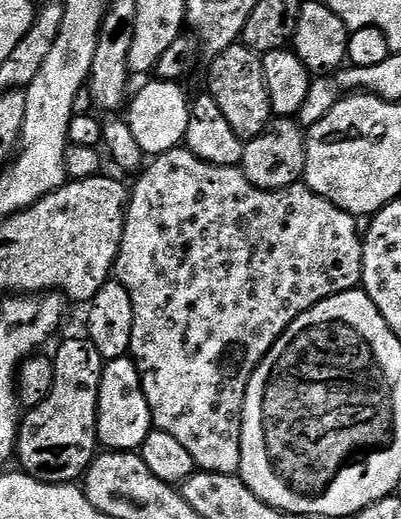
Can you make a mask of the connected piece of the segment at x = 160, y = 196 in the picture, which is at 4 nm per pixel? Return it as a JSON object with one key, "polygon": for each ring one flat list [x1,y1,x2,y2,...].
{"polygon":[[179,146,179,147,177,147,177,148,173,148,173,149,172,149,172,150,168,150,168,151,167,151,167,152,165,152,165,153,164,153,164,154,160,154,160,155,159,155,159,156,155,156,155,157,153,157,153,159,151,159,151,160,150,160,150,161,149,161,149,163,147,163,147,164,146,164,146,165,145,165,145,167,143,167,143,168,142,168,142,169,141,169,141,172,140,172,140,175,139,175,139,176,138,176,138,177,137,177,137,179,138,179,138,178,139,178,139,180,138,180,138,181,136,181,136,182,135,182,135,184,134,184,134,188,133,188,133,184,132,184,132,191,131,191,131,192,130,192,130,193,129,193,129,196,128,196,128,203,127,203,127,205,126,205,126,225,125,225,125,226,124,226,124,234,123,234,123,235,122,235,122,241,121,241,121,242,120,242,120,250,119,250,119,251,118,251,118,261,116,261,116,262,115,262,115,263,114,263,114,271,113,271,113,275,114,275,114,276,115,276,115,277,116,277,116,278,117,278,117,280,118,280,118,281,120,281,120,283,122,283,122,284,123,284,123,286,125,286,125,288,126,288,126,289,127,289,127,290,128,290,128,294,129,294,129,295,130,295,130,297,131,297,131,298,132,298,132,310,133,310,133,311,134,311,134,325,133,325,133,326,132,326,132,342,131,342,131,343,130,343,130,350,129,350,129,355,130,355,130,356,131,356,131,357,132,357,132,359,133,359,133,362,134,362,134,365,135,365,135,366,136,366,136,367,138,367,138,373,139,373,139,374,140,374,140,378,141,378,141,379,142,379,142,385,143,385,143,386,144,386,144,398,148,398,148,406,149,406,149,407,150,407,150,409,151,409,151,410,152,410,152,418,153,418,153,419,154,419,154,428,155,428,155,429,157,429,157,431,160,431,160,432,163,432,163,433,164,433,164,434,172,434,172,438,176,438,176,439,178,439,178,441,180,441,180,442,181,442,181,444,182,444,182,445,184,445,184,447,186,447,186,448,187,448,187,449,188,449,188,454,192,454,192,458,193,458,193,459,194,459,194,463,195,463,195,465,197,465,197,467,198,467,198,468,199,468,199,469,201,469,201,471,204,471,204,472,215,472,215,473,216,473,216,474,228,474,228,475,229,475,229,476,232,476,232,475,235,475,235,473,237,473,237,471,238,471,238,467,239,467,239,466,240,466,240,434,241,434,241,433,242,433,242,411,243,411,243,410,244,410,244,402,245,402,245,401,246,401,246,391,247,391,247,390,248,390,248,382,249,382,249,381,250,381,250,379,251,379,251,378,252,378,252,374,253,374,253,373,254,373,254,371,255,371,255,370,256,370,256,369,258,369,258,367,259,367,259,366,260,366,260,362,261,362,261,361,262,361,262,360,263,360,263,358,264,358,264,357,266,357,266,356,267,356,267,354,268,354,268,353,270,353,270,351,271,351,271,350,272,350,272,346,273,346,273,345,274,345,274,343,275,343,275,342,276,342,276,341,278,341,278,339,279,339,279,338,281,338,281,336,282,336,282,335,283,335,283,334,284,334,284,330,288,330,288,326,292,326,292,322,296,322,296,318,300,318,300,314,304,314,304,313,305,313,305,312,307,312,307,311,308,311,308,310,312,310,312,306,316,306,316,305,317,305,317,304,319,304,319,303,320,303,320,302,324,302,324,301,325,301,325,300,327,300,327,299,328,299,328,298,332,298,332,297,333,297,333,296,335,296,335,295,336,295,336,294,340,294,340,293,341,293,341,292,353,292,353,291,355,291,355,289,357,289,357,288,358,288,358,287,359,287,359,285,361,285,361,283,362,283,362,241,363,241,363,239,364,239,364,236,363,236,363,233,362,233,362,232,361,232,361,231,360,231,360,228,359,228,359,232,358,232,358,224,359,224,359,221,358,221,358,220,357,220,357,219,356,219,356,218,355,218,355,216,353,216,353,215,352,215,352,214,348,214,348,213,347,213,347,212,345,212,345,211,344,211,344,210,340,210,340,209,339,209,339,208,337,208,337,206,336,206,336,205,335,205,335,204,333,204,333,203,332,203,332,202,328,202,328,201,327,201,327,200,325,200,325,199,324,199,324,198,320,198,320,194,316,194,316,193,315,193,315,192,314,192,314,191,313,191,313,190,311,190,311,188,307,188,307,187,306,187,306,185,305,185,305,183,302,183,302,182,299,182,299,183,297,183,297,184,294,184,294,185,292,185,292,187,290,187,290,188,285,188,285,189,284,189,284,190,280,190,280,191,279,191,279,192,265,192,265,191,264,191,264,190,260,190,260,189,259,189,259,188,257,188,257,187,256,187,256,186,252,186,252,182,248,182,248,178,247,178,247,177,246,177,246,176,245,176,245,174,244,174,244,173,243,173,243,172,242,172,242,169,241,169,241,167,237,167,237,168,229,168,229,167,228,167,228,166,212,166,212,165,211,165,211,164,209,164,209,163,208,163,208,162,204,162,204,161,203,161,203,160,201,160,201,159,200,159,200,158,196,158,196,154,192,154,192,153,191,153,191,152,190,152,190,151,188,151,188,150,187,150,187,149,186,149,186,148,185,148,185,147,184,147,184,146]]}

